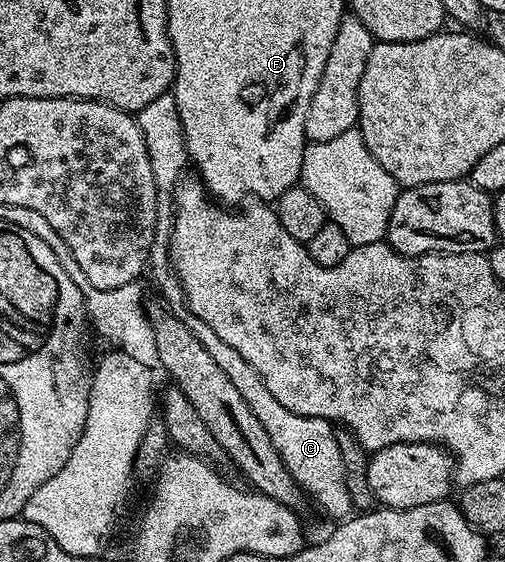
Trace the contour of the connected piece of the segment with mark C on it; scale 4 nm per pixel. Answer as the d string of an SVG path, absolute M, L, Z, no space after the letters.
M206 322L195 324L195 328L191 328L189 334L193 332L195 332L193 338L197 338L201 346L205 346L205 351L212 356L213 362L217 362L217 367L229 377L229 382L237 386L241 398L245 398L245 402L249 405L249 410L257 414L257 422L265 426L265 434L269 434L273 446L277 446L277 454L281 454L281 462L285 462L289 474L300 489L306 495L308 492L315 499L316 506L325 515L332 516L332 521L339 522L350 517L353 507L348 487L345 486L345 469L337 446L336 429L331 421L316 416L293 414L293 410L285 410L285 406L281 406L281 402L277 402L277 398L269 394L261 374L257 374L257 370L253 370L253 366L249 366L249 362L245 362L245 358L241 358L237 350L233 350L233 346L221 342L221 338L213 334L213 329Z

